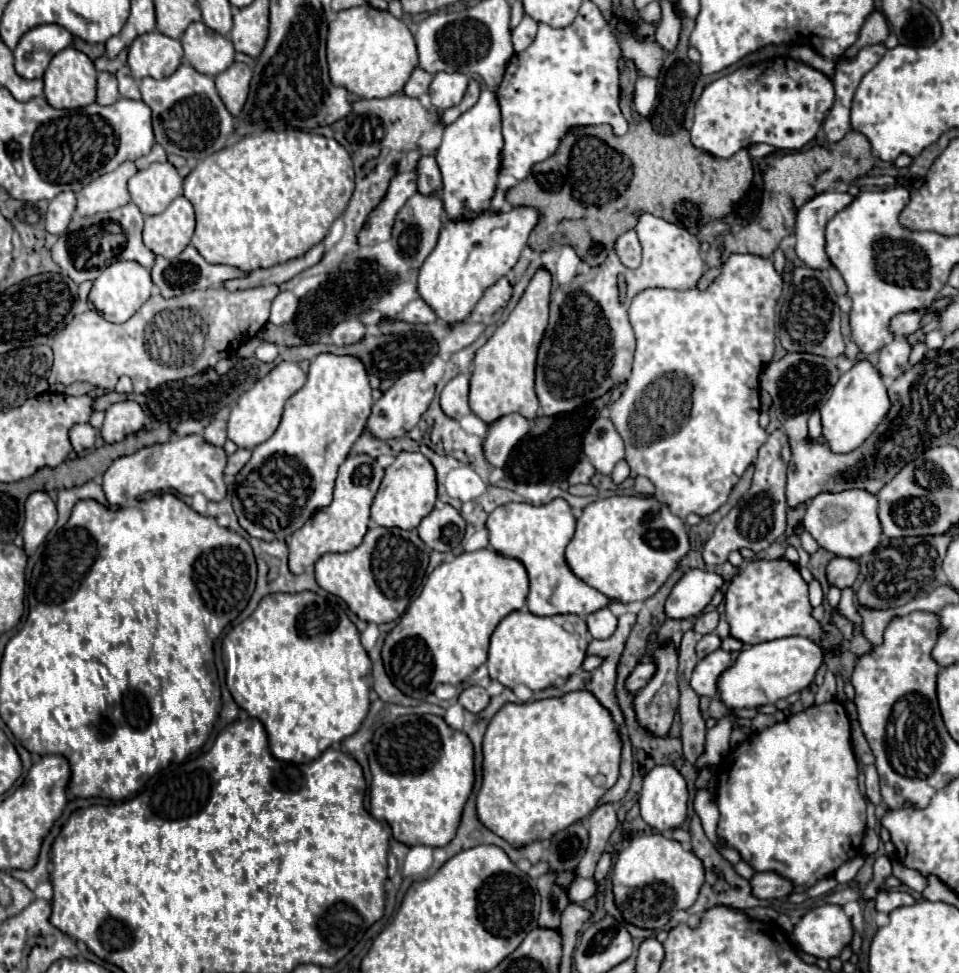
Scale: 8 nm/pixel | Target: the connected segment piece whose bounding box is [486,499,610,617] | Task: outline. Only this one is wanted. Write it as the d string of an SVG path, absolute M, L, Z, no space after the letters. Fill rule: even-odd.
M554 499L538 507L528 503L500 505L490 513L486 521L490 547L504 557L512 557L524 563L530 577L528 609L534 615L590 615L610 603L606 595L580 581L566 565L564 549L574 535L574 527L576 519L572 517L570 505L564 499Z

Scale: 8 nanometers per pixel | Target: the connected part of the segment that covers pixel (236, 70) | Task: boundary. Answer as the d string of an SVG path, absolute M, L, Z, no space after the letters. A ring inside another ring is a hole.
M234 63L216 77L216 89L234 117L240 115L246 103L250 91L250 79L252 79L252 69L246 63Z

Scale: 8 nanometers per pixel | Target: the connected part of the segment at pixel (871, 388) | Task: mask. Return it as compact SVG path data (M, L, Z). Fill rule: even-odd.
M858 361L850 371L846 371L838 383L834 385L834 391L826 405L820 409L822 415L822 437L830 451L834 453L850 453L858 445L862 445L876 425L886 417L888 413L888 395L886 387L882 383L880 373L876 367L872 367L868 361Z

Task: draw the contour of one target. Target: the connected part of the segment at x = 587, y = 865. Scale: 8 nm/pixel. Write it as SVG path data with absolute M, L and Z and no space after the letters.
M610 803L596 807L594 815L590 815L590 845L588 845L584 859L576 867L576 875L592 879L596 863L598 863L600 855L604 853L606 843L608 843L612 831L616 829L616 825L618 825L616 811Z

